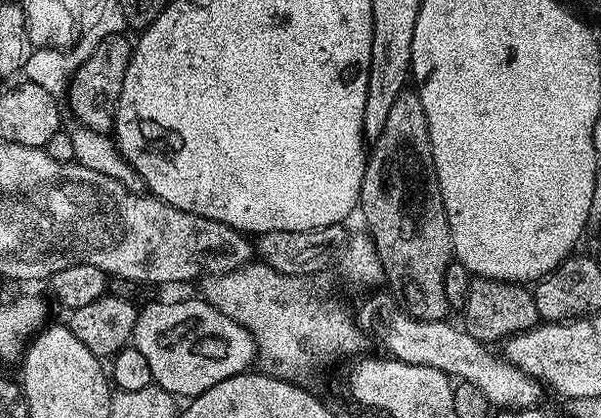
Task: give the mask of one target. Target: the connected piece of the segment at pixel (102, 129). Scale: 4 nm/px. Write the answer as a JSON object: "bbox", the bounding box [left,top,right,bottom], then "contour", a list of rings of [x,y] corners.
{"bbox":[66,33,132,135],"contour":[[[111,33],[94,47],[89,57],[76,68],[66,90],[68,105],[85,129],[105,135],[113,132],[112,123],[116,118],[116,104],[122,95],[122,83],[126,79],[126,67],[132,58],[131,40],[127,41],[124,33]]]}

